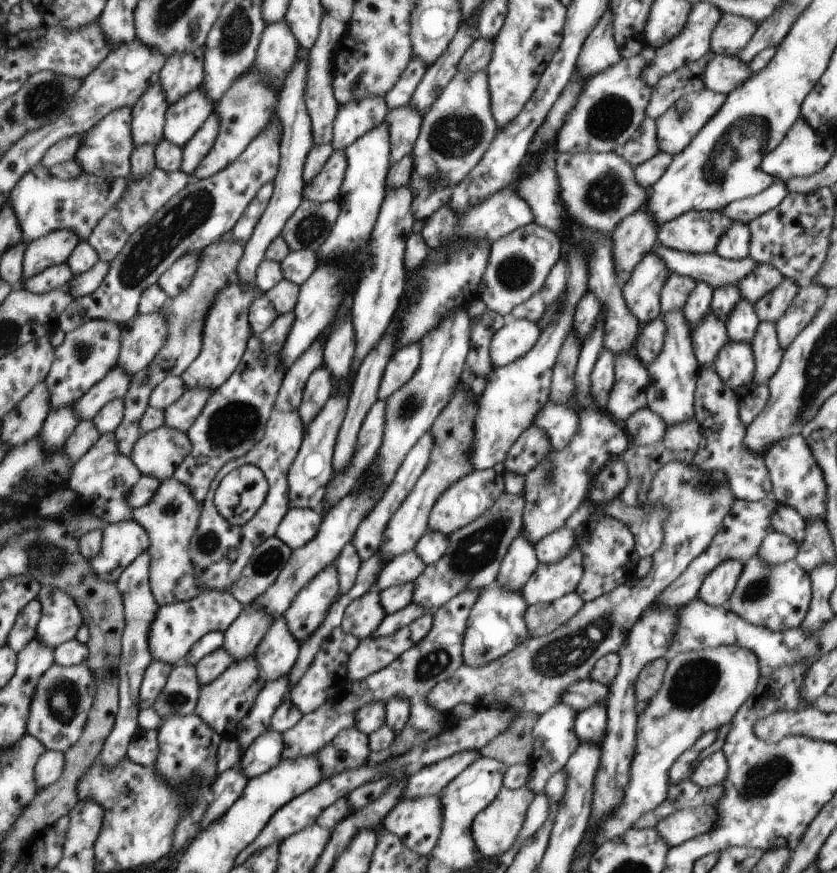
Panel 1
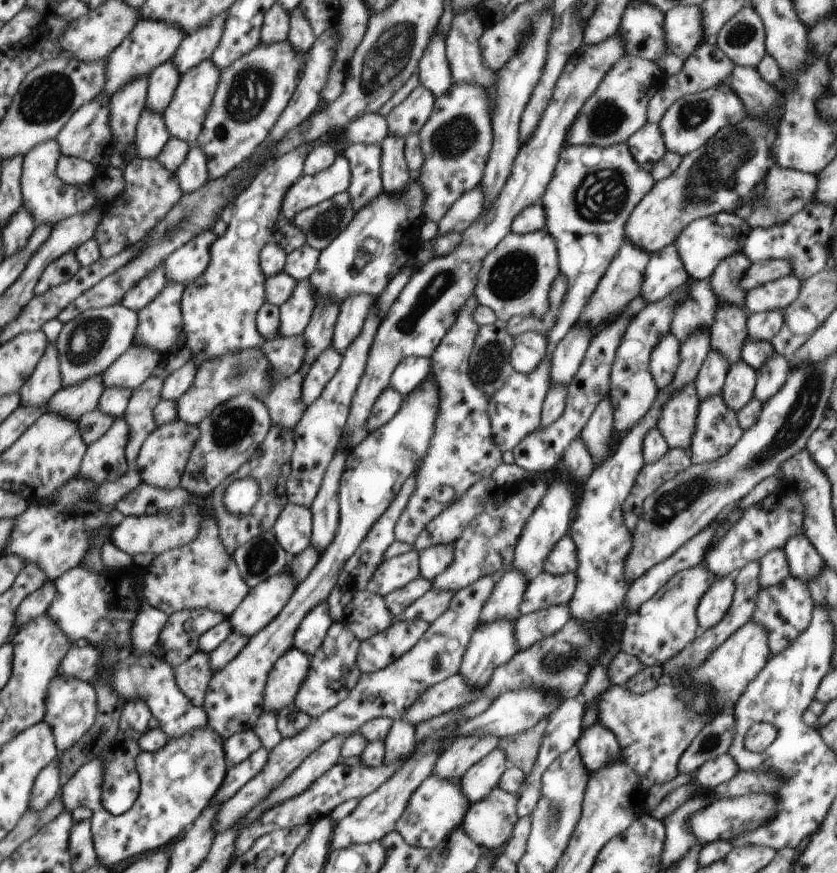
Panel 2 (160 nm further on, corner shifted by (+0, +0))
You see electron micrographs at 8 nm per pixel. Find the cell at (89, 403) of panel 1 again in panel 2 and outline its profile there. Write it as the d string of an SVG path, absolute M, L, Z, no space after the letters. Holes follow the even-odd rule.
M130 345L103 373L106 387L132 390L140 386L157 369L164 353L140 345Z

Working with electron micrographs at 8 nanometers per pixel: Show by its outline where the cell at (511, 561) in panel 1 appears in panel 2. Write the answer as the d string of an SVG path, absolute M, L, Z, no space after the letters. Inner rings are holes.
M507 569L481 610L479 622L485 625L498 619L517 619L527 584L528 581L519 570Z

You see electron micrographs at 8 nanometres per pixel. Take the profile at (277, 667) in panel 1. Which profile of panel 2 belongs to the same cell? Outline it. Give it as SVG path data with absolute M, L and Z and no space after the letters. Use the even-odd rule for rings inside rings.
M289 648L267 676L263 692L263 712L277 714L295 702L297 692L306 680L311 657L297 648Z

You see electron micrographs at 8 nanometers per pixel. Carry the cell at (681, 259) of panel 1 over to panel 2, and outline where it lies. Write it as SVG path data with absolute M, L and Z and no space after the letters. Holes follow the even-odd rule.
M772 259L761 263L752 263L742 277L741 285L749 291L792 274L793 264L789 260Z

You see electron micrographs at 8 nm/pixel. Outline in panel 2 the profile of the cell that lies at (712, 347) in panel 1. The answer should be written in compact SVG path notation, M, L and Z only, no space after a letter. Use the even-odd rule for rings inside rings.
M711 350L707 354L707 359L702 363L693 382L700 402L722 394L729 366L719 352Z

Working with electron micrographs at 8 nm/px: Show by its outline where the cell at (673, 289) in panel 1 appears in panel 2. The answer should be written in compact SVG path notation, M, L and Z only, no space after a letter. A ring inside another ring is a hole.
M708 280L690 284L689 296L684 303L679 303L671 322L670 334L681 343L696 331L709 331L717 313L717 298Z

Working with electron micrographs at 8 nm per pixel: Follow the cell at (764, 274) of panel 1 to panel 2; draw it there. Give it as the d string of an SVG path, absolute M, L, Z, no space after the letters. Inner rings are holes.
M790 275L762 286L750 289L746 293L747 314L782 311L798 298L802 282Z

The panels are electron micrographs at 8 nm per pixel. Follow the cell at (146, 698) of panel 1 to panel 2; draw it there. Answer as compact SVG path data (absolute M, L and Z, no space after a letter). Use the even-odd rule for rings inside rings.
M130 700L123 705L115 739L99 752L99 757L103 760L104 772L104 780L101 786L102 804L114 815L121 815L130 810L138 798L141 780L135 762L136 757L142 752L139 747L139 739L149 729L148 720L150 718L151 710L144 701Z

